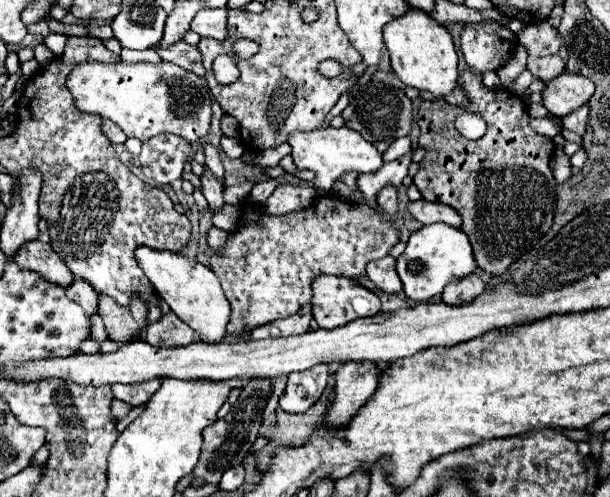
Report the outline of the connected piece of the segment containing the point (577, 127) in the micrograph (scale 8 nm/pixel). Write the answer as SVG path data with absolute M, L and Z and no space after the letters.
M588 105L580 107L580 111L574 111L572 115L566 115L562 119L562 127L578 135L586 133L586 123L588 123Z

